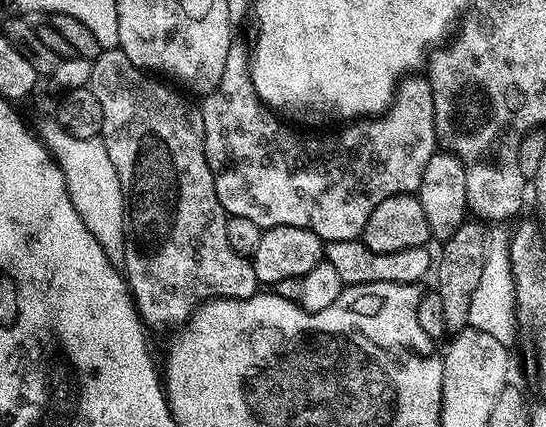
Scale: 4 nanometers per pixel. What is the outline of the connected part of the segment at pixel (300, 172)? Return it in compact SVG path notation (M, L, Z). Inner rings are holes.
M232 48L225 60L221 84L202 99L205 128L205 156L213 172L217 200L228 216L245 216L261 227L292 226L313 232L324 243L353 240L362 235L373 208L381 200L398 194L415 194L421 185L425 164L437 153L437 135L433 116L433 88L426 77L408 76L395 91L395 99L386 111L370 120L359 120L342 127L340 134L324 138L302 138L294 134L274 113L268 112L255 95L251 83L249 58L239 48Z

